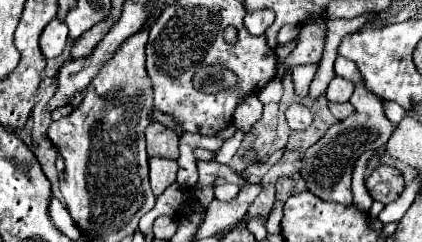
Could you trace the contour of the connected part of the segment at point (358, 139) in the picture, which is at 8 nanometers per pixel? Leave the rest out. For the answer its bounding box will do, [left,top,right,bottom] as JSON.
[300,97,394,205]

